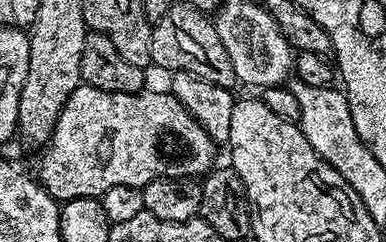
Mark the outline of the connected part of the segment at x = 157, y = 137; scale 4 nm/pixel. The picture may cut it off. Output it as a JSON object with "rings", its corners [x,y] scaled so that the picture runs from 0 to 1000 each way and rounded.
{"rings":[[[212,351],[184,384],[184,401],[163,434],[137,537],[137,562],[127,574],[124,591],[114,595],[109,624],[117,628],[106,640],[106,678],[98,682],[91,723],[122,802],[142,826],[236,822],[277,798],[277,781],[288,781],[288,764],[339,764],[342,773],[373,777],[383,756],[402,752],[407,740],[508,744],[513,731],[528,731],[554,702],[557,669],[552,674],[552,653],[560,649],[562,620],[567,620],[567,607],[552,562],[534,541],[528,517],[435,372],[394,376],[394,368],[378,368],[352,384],[277,384],[267,368]]]}

